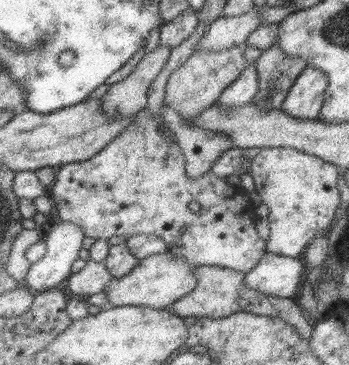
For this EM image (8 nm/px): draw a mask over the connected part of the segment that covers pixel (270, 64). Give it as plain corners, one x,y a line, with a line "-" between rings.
275,46
262,51
253,63
258,88
251,103
263,110
279,108
294,79
307,67
302,58
290,58

